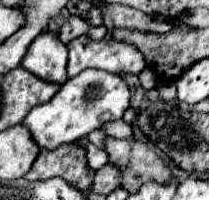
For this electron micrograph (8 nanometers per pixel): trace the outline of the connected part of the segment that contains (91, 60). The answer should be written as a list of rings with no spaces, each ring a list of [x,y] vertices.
[[[81,35],[67,43],[67,51],[69,51],[67,63],[69,77],[79,75],[87,67],[121,75],[121,73],[139,73],[147,65],[141,51],[135,45],[121,43],[115,39],[107,43],[105,39],[93,41],[89,35]]]

